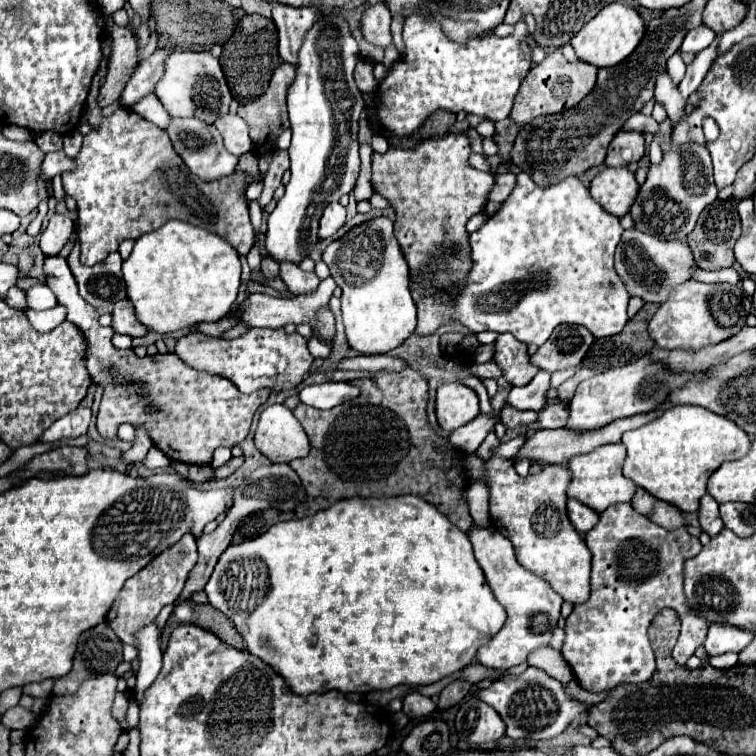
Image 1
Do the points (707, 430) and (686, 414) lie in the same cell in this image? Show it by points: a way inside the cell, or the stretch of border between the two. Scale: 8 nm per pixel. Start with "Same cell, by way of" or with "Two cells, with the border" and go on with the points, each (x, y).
Same cell, by way of (698, 421)

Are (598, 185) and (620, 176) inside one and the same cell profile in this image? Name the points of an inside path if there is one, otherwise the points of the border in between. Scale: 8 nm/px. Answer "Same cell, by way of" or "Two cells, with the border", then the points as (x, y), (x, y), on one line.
Same cell, by way of (613, 174)

